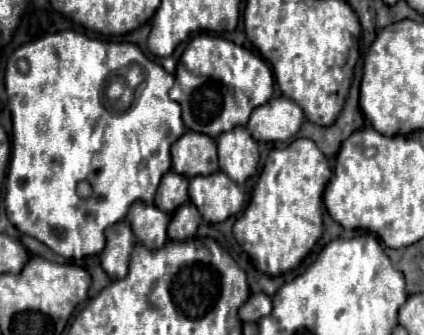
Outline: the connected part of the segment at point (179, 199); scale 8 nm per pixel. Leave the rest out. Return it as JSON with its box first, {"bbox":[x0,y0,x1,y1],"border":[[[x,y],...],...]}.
{"bbox":[156,171,188,213],"border":[[[168,171],[160,181],[156,193],[156,205],[164,213],[172,213],[184,203],[188,203],[188,179],[174,171]]]}

